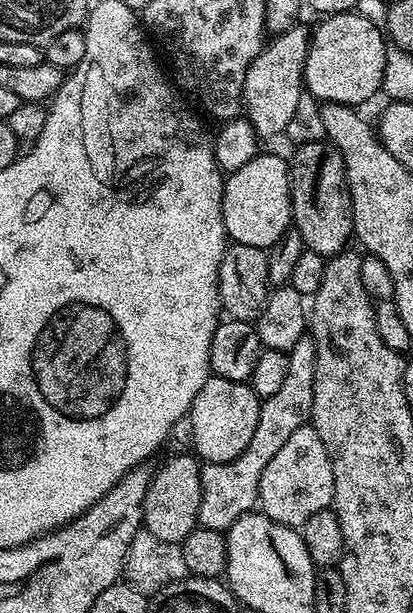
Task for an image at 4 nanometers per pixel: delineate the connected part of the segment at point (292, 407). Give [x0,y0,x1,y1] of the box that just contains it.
[198,334,316,532]

